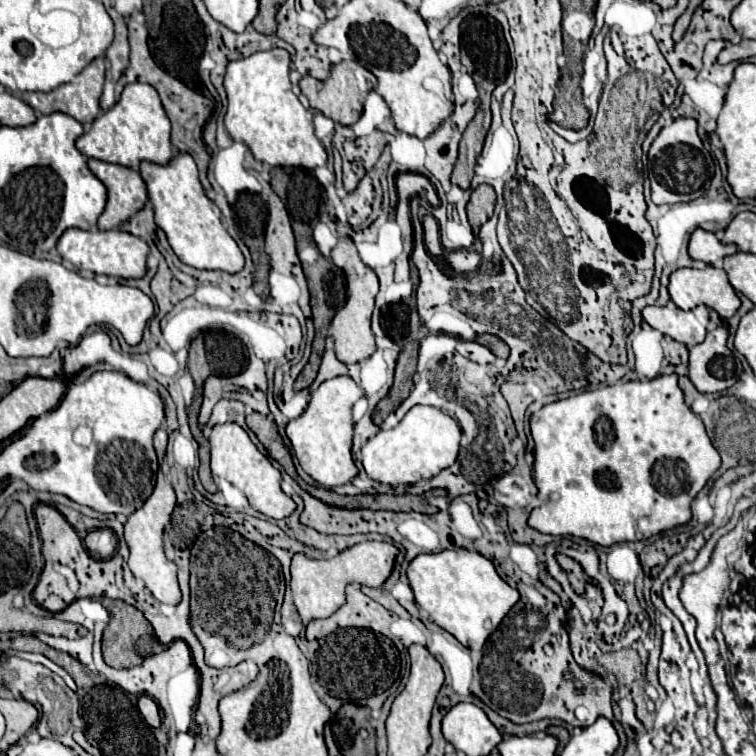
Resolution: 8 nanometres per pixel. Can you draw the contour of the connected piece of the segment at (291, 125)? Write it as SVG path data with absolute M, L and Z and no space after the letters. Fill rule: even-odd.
M272 48L264 52L256 52L248 58L234 60L228 64L226 78L224 78L224 88L228 94L228 110L224 116L226 130L230 136L238 142L244 142L256 160L266 162L270 166L296 166L296 168L308 168L316 170L326 164L326 150L320 144L320 140L314 134L314 124L312 124L312 112L308 112L296 94L290 88L288 80L290 72L290 54L282 48Z

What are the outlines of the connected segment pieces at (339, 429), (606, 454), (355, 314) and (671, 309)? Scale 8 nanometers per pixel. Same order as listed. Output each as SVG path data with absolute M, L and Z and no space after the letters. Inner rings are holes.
M338 376L320 384L318 390L310 394L308 408L298 418L290 420L286 426L286 436L292 442L294 454L306 474L310 474L324 488L336 488L348 484L358 468L354 466L352 448L352 404L364 396L364 390L350 378Z
M676 374L658 376L654 380L640 380L640 382L620 382L616 386L606 386L606 388L600 388L600 390L570 396L566 400L558 400L554 404L544 406L540 412L530 416L530 430L532 430L532 438L536 442L536 448L534 448L534 482L536 482L538 498L542 500L542 506L532 510L528 524L532 528L544 532L544 534L578 536L578 538L586 538L594 544L600 544L600 546L612 546L612 544L618 544L618 542L638 542L638 540L646 540L650 536L656 536L660 532L666 532L670 528L688 524L690 518L692 518L692 512L690 512L692 500L706 486L706 482L712 478L712 474L720 468L720 454L712 446L702 420L686 406L684 394L678 386Z
M344 236L338 240L336 248L332 250L332 262L344 270L346 274L346 284L348 284L348 298L344 308L340 308L336 312L336 316L330 322L330 334L334 336L334 344L336 344L336 356L340 362L346 364L354 364L354 362L362 362L368 356L372 356L376 352L376 342L374 342L374 334L370 330L370 316L372 316L372 308L374 308L374 296L378 294L378 278L376 274L360 260L358 250L352 242L352 238Z
M668 304L662 308L646 306L642 310L642 316L652 328L674 338L676 342L682 342L688 348L692 348L694 344L700 344L705 339L710 322L709 309L704 305L688 312L680 310L674 304Z

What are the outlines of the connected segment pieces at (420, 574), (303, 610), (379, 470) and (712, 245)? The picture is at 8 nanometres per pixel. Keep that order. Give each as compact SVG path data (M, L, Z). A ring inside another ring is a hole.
M466 548L444 550L440 554L420 554L410 562L406 574L416 604L426 610L440 628L450 632L470 650L482 650L486 640L500 626L502 618L520 600L518 590L498 576L488 558Z
M362 542L340 552L330 560L314 560L302 552L296 552L290 564L290 574L292 574L290 588L302 624L308 624L314 618L326 618L334 614L344 604L344 588L350 582L360 582L370 588L380 588L392 574L396 556L398 556L396 546L388 542Z
M414 406L408 410L408 414L400 420L400 424L396 428L380 430L374 438L370 438L362 446L362 464L364 464L366 474L372 480L390 484L396 488L398 484L416 484L418 480L434 478L440 470L452 466L456 462L458 450L460 450L460 428L456 426L456 422L434 406Z
M698 228L690 236L688 252L690 252L690 258L696 262L706 262L706 264L718 266L722 262L722 258L736 254L738 248L734 244L724 246L724 244L720 244L720 240L712 232Z

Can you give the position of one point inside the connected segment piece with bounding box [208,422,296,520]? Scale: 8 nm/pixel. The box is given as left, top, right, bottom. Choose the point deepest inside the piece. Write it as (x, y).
(235, 458)

